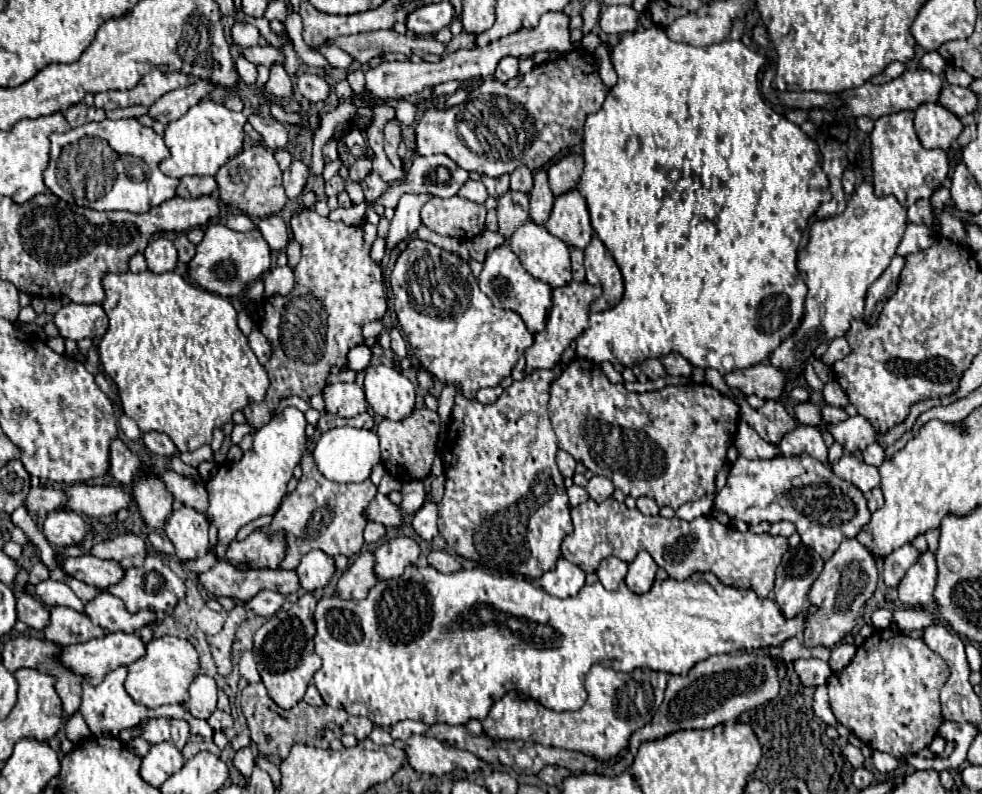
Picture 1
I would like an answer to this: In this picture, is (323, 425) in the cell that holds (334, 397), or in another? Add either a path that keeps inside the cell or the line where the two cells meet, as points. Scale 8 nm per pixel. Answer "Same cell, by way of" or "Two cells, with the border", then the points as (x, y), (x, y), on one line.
Two cells, with the border (325, 412), (331, 413), (332, 415), (336, 415), (336, 417), (344, 418), (345, 420)

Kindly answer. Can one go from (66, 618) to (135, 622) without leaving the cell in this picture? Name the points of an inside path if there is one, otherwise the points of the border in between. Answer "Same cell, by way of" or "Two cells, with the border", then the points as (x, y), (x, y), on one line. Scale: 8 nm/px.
Two cells, with the border (85, 612), (85, 614), (92, 620), (92, 623), (95, 623), (96, 625), (102, 627), (102, 629), (105, 629), (105, 632)

